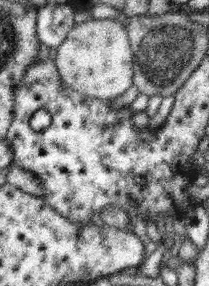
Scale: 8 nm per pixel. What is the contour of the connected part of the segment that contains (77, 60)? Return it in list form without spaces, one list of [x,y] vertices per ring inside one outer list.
[[[93,19],[89,20],[89,22],[75,24],[67,34],[65,41],[57,46],[57,56],[54,64],[65,87],[99,100],[111,102],[121,97],[133,86],[134,57],[131,44],[126,27],[116,20]]]

